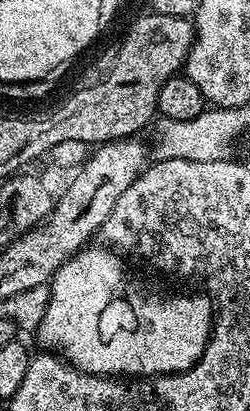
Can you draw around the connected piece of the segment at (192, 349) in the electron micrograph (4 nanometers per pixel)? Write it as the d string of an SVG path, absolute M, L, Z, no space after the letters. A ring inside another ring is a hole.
M86 246L80 251L74 253L56 272L53 274L49 283L49 299L47 311L42 319L38 320L37 335L40 341L48 350L56 351L66 362L73 367L79 368L89 375L104 375L106 377L156 377L167 374L181 374L201 359L202 353L209 343L209 334L212 331L213 316L215 314L212 306L212 300L205 295L161 295L153 293L147 289L141 282L137 281L124 267L121 258L114 250L101 246Z

